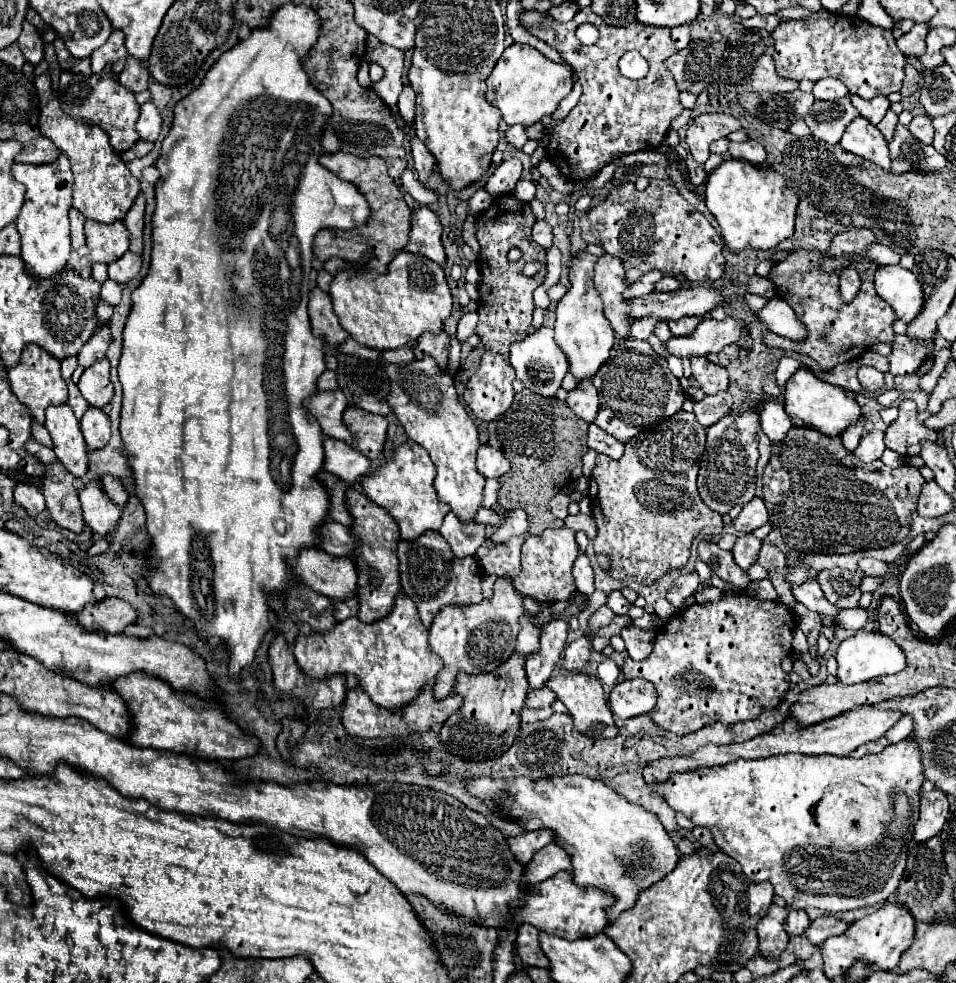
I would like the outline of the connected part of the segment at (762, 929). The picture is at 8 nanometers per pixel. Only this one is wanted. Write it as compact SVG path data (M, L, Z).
M772 904L768 916L760 920L756 930L758 930L758 938L760 938L762 956L778 958L784 952L784 948L788 944L784 920L786 920L786 908L776 906L776 904Z

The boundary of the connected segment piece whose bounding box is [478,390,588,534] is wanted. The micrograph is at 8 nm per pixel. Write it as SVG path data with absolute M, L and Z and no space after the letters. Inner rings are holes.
M522 390L514 398L514 416L512 420L498 422L480 422L478 428L480 442L490 444L506 454L512 464L512 470L500 478L500 498L498 504L504 510L522 508L528 514L530 534L542 534L548 528L564 526L564 520L556 518L550 512L550 500L576 482L582 476L582 456L588 452L586 432L588 422L580 420L560 398L544 398L536 392ZM514 428L514 444L502 444L504 432Z

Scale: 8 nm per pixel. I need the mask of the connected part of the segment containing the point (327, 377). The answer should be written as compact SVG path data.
M326 370L320 378L318 378L318 390L336 390L338 388L338 378L336 372Z

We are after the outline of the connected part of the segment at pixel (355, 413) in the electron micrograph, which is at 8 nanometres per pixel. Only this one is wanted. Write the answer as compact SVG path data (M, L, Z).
M348 406L344 412L346 426L350 432L354 432L356 440L352 442L356 448L362 448L366 456L384 458L384 446L386 446L386 432L388 432L388 420L384 416L366 412L356 406Z

